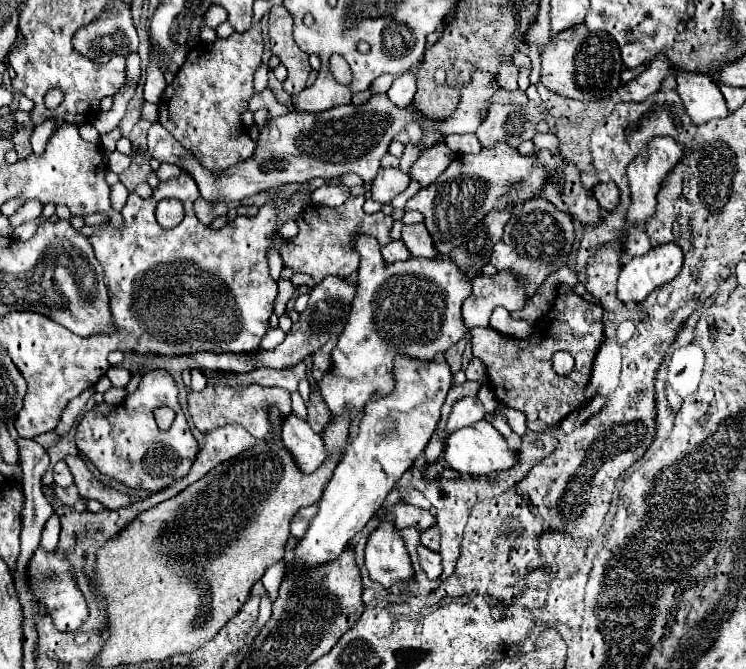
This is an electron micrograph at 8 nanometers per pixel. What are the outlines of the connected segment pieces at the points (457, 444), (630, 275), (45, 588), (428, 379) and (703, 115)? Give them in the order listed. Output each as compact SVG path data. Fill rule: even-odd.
M480 420L476 422L476 426L454 430L444 438L444 460L452 470L460 474L480 476L512 468L516 464L516 454L508 448L504 436L488 420Z
M674 242L654 246L648 254L632 258L620 270L618 300L642 302L654 288L670 282L680 272L682 262L682 250Z
M36 548L30 562L28 562L28 570L26 570L26 578L28 578L28 588L32 592L32 596L44 604L46 614L52 618L54 628L60 632L74 632L78 630L86 618L88 618L88 604L84 600L84 594L80 592L80 588L76 586L76 578L74 572L70 568L68 558L58 552L58 550L44 550L44 548Z
M396 354L394 390L388 396L374 396L366 406L356 438L350 442L328 482L318 514L312 518L306 536L294 548L294 562L320 566L340 556L344 546L380 510L386 496L394 490L400 476L424 452L440 420L440 408L452 386L450 366L442 362L420 362L412 356Z
M678 72L678 94L692 122L708 122L728 116L726 100L718 84L700 72Z

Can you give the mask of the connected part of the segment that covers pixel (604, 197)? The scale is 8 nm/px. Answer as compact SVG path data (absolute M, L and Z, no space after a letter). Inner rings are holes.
M610 180L610 182L600 182L600 184L596 184L596 186L592 188L592 192L594 192L594 198L598 200L600 208L606 210L606 212L614 210L616 204L618 204L618 200L620 200L620 190L618 190L618 186L616 186L612 180Z

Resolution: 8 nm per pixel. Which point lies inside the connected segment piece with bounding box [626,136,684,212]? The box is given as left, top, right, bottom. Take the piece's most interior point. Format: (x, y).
(648, 169)

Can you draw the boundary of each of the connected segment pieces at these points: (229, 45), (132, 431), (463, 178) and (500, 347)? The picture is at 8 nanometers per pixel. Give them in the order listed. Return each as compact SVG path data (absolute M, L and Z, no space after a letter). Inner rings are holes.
M260 22L250 28L246 34L232 34L226 40L216 40L212 44L196 44L190 48L184 66L174 76L172 84L166 86L162 100L158 104L160 108L160 124L178 140L184 144L186 150L194 152L194 158L212 174L222 174L226 168L234 166L236 162L242 162L252 156L256 144L250 140L246 126L242 124L240 116L244 110L248 110L248 100L254 94L254 72L262 64L262 52L264 52L264 38Z
M166 370L146 372L136 392L126 396L108 416L88 410L76 428L76 446L102 474L130 488L144 488L148 492L160 492L174 480L184 478L198 454L198 442L192 436L178 402L178 386ZM160 406L170 406L176 412L168 430L160 430L154 420L154 410Z
M504 144L482 148L478 154L458 154L432 186L420 188L404 208L424 214L424 224L436 250L442 256L448 256L456 246L460 246L464 234L488 214L488 210L504 208L508 202L520 204L530 196L540 194L548 174L544 168L540 170L540 166L534 164L534 158L534 154L522 156L516 148Z
M564 284L558 290L560 294L554 300L552 310L534 324L532 334L524 340L504 336L492 328L470 330L474 356L484 362L496 398L504 406L526 414L532 432L544 432L560 424L570 412L584 404L584 392L592 372L590 368L602 342L602 308L586 302ZM558 350L570 352L576 360L576 366L568 376L558 376L552 370L552 356Z

